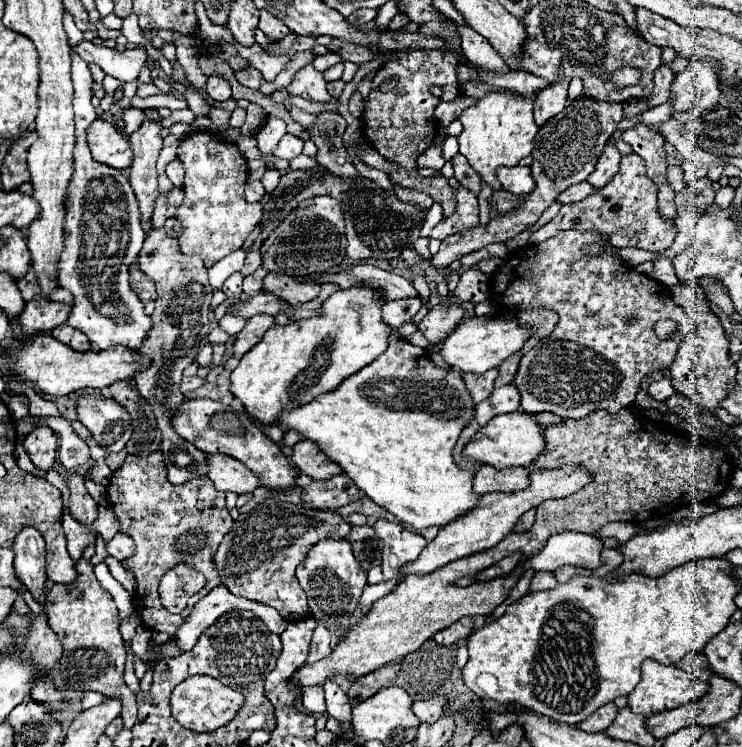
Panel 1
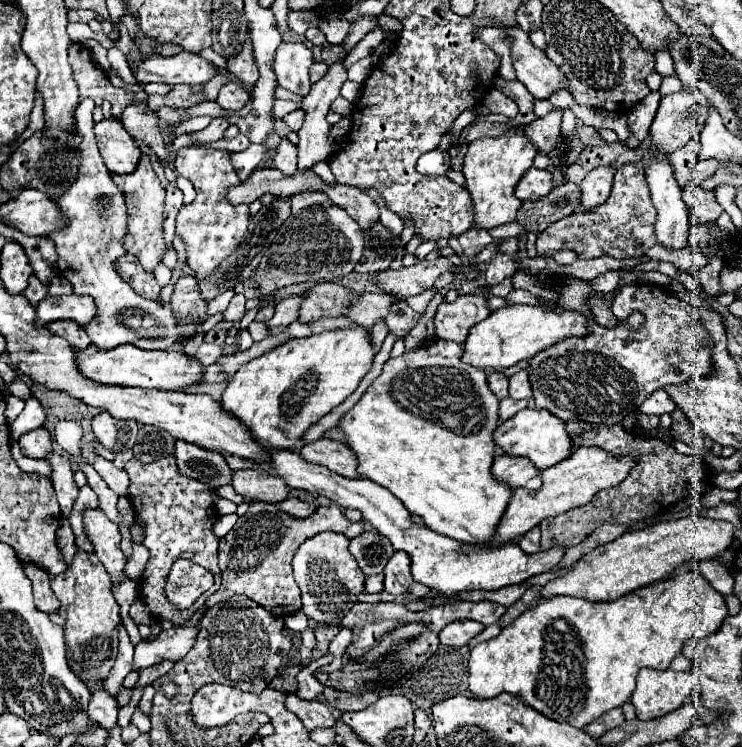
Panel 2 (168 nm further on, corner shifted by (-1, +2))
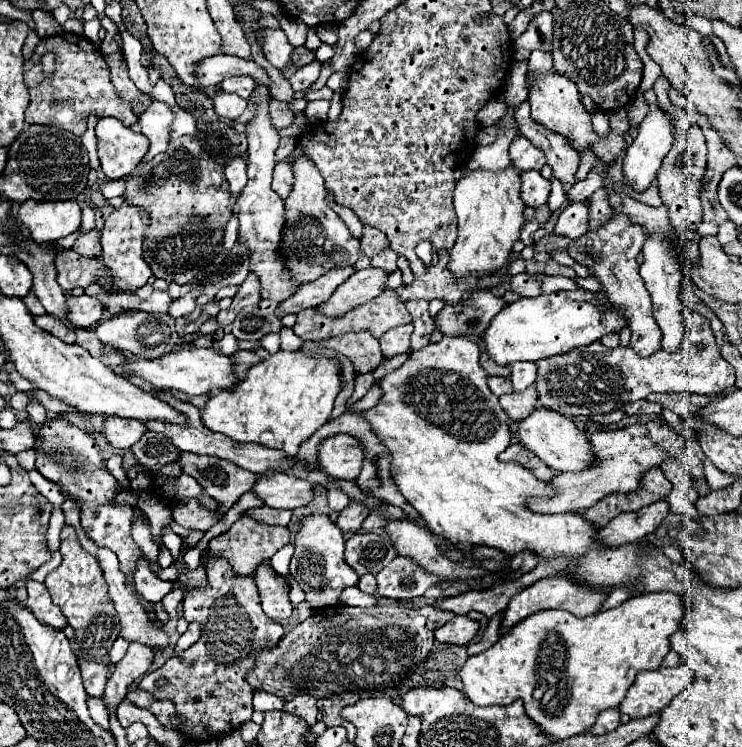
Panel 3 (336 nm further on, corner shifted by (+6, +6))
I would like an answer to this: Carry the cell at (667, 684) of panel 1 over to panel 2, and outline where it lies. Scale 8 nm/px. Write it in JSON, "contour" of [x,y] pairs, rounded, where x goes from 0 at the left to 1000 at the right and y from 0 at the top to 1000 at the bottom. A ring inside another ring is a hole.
{"contour":[[[865,894],[849,940],[857,948],[860,964],[879,964],[919,945],[941,921],[941,910],[933,900]]]}

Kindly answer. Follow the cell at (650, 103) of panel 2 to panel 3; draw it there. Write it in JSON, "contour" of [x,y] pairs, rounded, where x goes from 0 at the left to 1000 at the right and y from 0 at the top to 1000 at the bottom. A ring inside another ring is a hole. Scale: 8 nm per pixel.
{"contour":[[[802,217],[802,220],[805,220],[805,225],[799,230],[794,230],[788,241],[775,244],[764,254],[764,268],[767,270],[786,270],[786,268],[796,265],[796,260],[810,249],[810,233],[815,233],[821,228],[821,222],[815,222],[813,217]]]}

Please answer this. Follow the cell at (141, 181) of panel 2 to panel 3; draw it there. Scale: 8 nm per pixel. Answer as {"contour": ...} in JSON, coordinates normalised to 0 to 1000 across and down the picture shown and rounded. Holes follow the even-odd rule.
{"contour":[[[166,273],[160,281],[152,281],[152,286],[144,289],[144,295],[142,295],[142,305],[136,311],[136,332],[139,332],[136,345],[152,367],[152,388],[155,391],[182,391],[185,386],[195,383],[198,375],[204,372],[201,356],[190,345],[193,313],[198,308],[198,303],[201,303],[201,292],[198,292],[195,281],[190,281],[187,276]]]}

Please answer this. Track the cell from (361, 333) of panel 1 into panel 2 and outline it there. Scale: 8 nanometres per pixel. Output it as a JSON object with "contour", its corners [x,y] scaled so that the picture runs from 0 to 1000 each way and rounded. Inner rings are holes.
{"contour":[[[485,434],[464,442],[439,442],[415,452],[394,452],[385,461],[377,461],[369,469],[337,482],[334,487],[326,487],[299,527],[299,546],[321,557],[340,576],[340,584],[345,584],[345,589],[358,600],[402,600],[402,589],[410,584],[418,568],[429,565],[482,519],[485,509],[501,493],[504,477],[507,469],[501,463],[499,442]]]}

